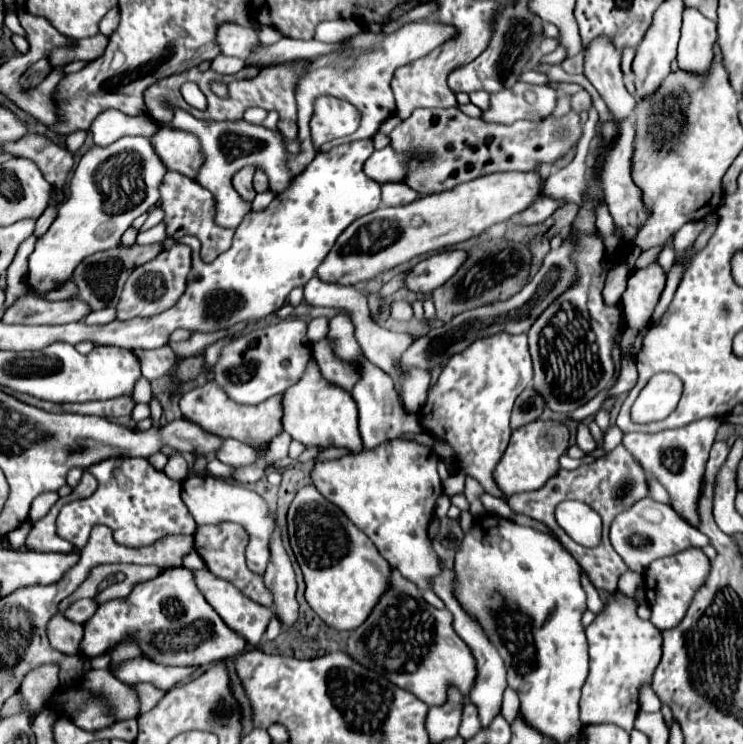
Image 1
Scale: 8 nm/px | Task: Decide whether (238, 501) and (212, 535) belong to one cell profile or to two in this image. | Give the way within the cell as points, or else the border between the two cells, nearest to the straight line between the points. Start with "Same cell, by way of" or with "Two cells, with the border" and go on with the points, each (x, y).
Two cells, with the border (196, 525), (213, 525), (224, 521), (241, 524), (245, 528), (246, 533), (249, 533), (250, 538), (246, 551), (247, 566), (254, 573), (264, 575)

